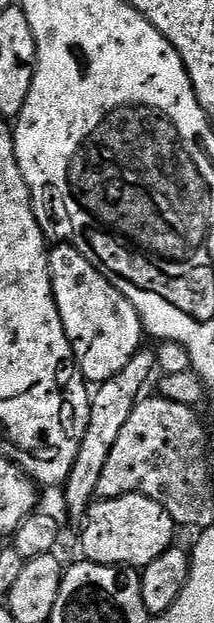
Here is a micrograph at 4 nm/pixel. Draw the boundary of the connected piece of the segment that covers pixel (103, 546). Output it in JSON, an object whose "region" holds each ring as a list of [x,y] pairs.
{"region":[[[122,495],[119,499],[99,499],[88,509],[83,527],[83,551],[88,560],[93,563],[104,563],[110,567],[130,567],[142,569],[149,561],[157,561],[161,553],[165,553],[176,542],[175,530],[177,524],[169,517],[169,513],[157,501],[144,495]]]}

